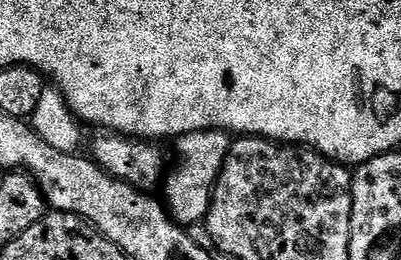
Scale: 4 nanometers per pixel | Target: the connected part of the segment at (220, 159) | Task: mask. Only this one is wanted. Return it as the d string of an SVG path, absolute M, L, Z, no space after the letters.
M206 129L205 131L197 131L196 133L190 133L189 135L178 138L179 158L176 159L175 166L172 169L170 166L166 170L161 182L161 190L163 189L164 197L162 197L162 200L165 202L165 209L176 225L192 227L191 225L197 224L198 221L200 224L206 218L209 207L211 206L211 200L213 199L215 184L221 175L223 164L229 155L232 142L232 138L221 129Z

